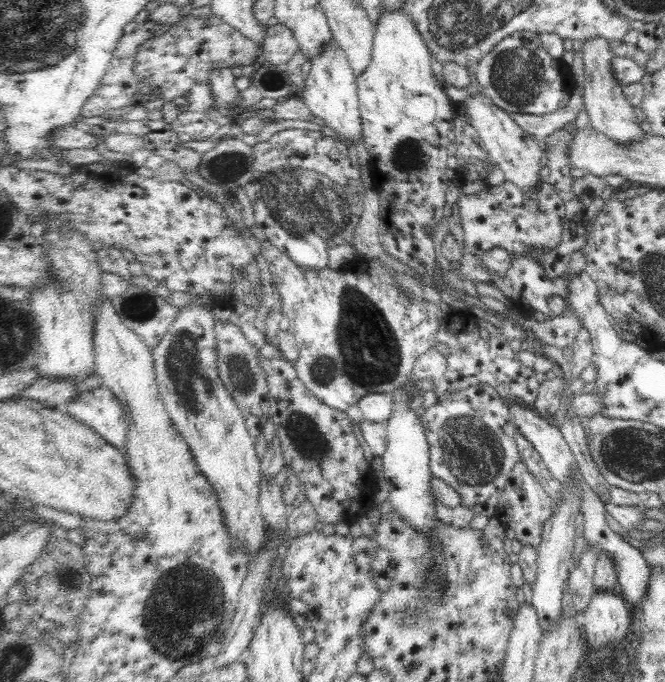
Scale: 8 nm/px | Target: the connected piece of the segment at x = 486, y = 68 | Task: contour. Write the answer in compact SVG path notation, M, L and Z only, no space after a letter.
M526 29L505 36L490 52L484 53L472 71L472 75L473 87L479 89L480 93L486 93L496 106L509 114L530 114L534 116L551 113L566 106L572 84L576 82L574 70L565 65L564 59L552 59L540 42L539 35Z

